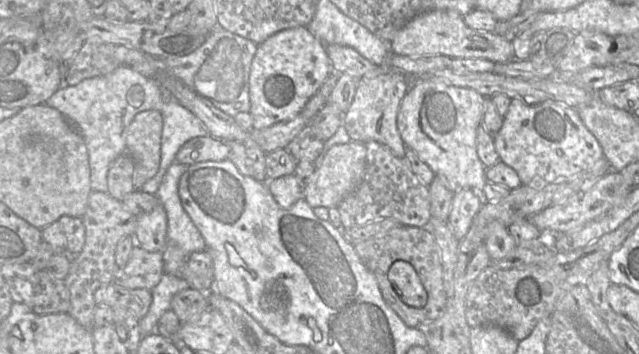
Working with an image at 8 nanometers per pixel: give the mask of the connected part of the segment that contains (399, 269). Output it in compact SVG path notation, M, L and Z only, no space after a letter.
M401 260L394 262L388 271L388 279L409 307L417 308L426 302L427 292L410 263Z

